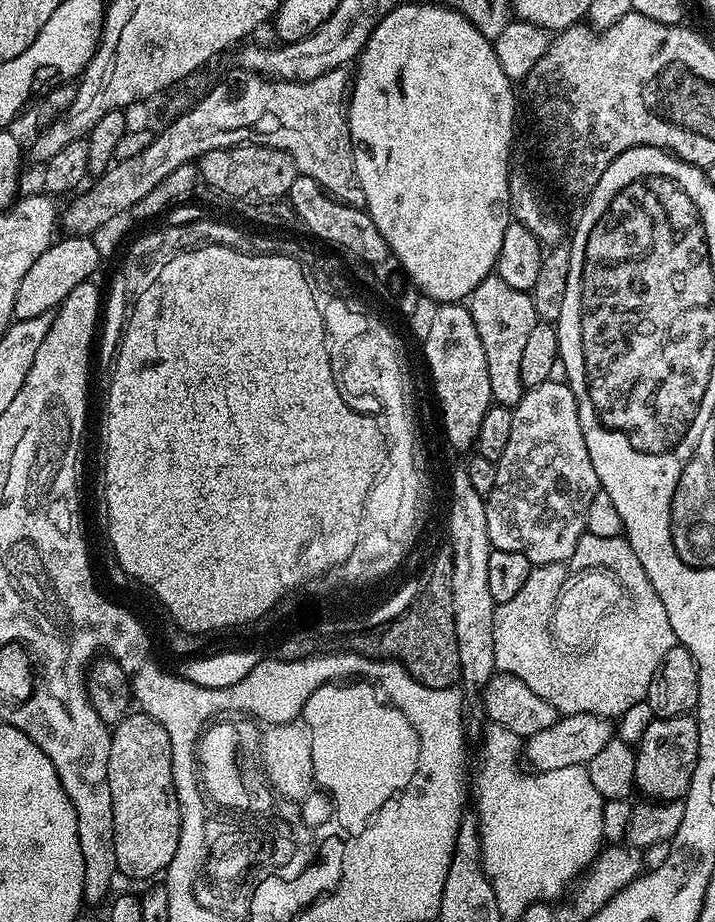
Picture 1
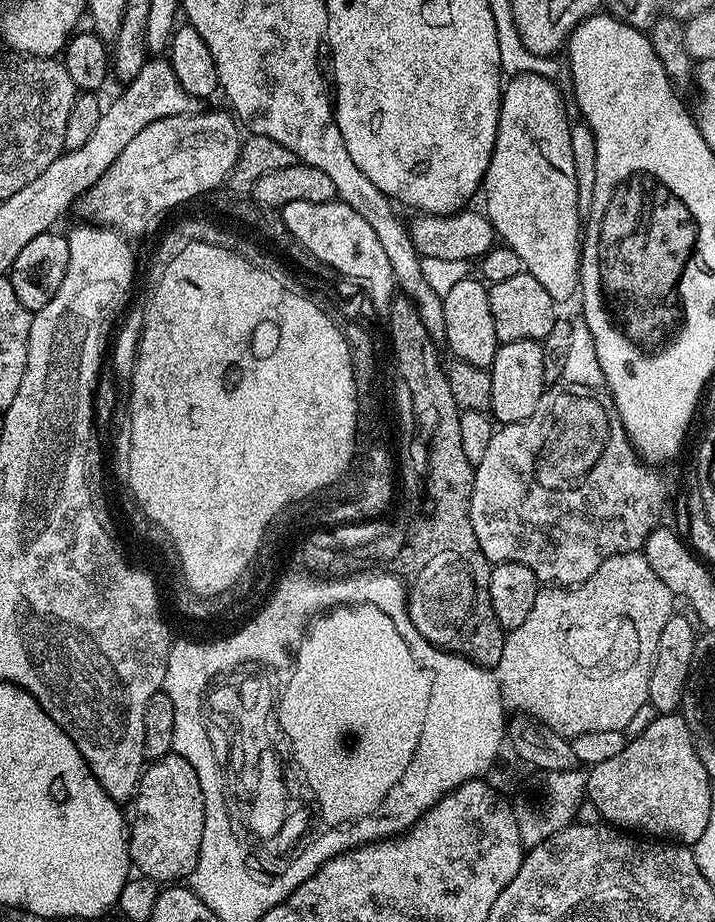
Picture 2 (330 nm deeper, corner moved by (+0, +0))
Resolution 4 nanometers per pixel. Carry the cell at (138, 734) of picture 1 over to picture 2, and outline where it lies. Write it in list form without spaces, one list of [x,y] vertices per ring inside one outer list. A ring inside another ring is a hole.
[[[169,754],[160,760],[153,760],[140,775],[140,785],[136,788],[134,805],[136,813],[130,816],[128,833],[128,858],[131,867],[141,876],[168,886],[173,882],[184,882],[191,877],[192,871],[198,866],[200,847],[202,846],[205,807],[203,794],[199,788],[198,774],[195,767],[178,755]]]

